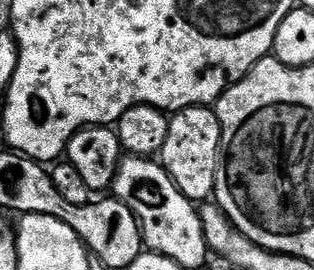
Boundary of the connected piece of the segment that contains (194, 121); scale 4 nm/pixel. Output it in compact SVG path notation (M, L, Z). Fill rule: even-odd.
M206 105L178 110L169 120L169 135L161 154L163 170L190 201L207 203L214 198L215 186L221 177L223 152L223 124L217 119L214 108Z

